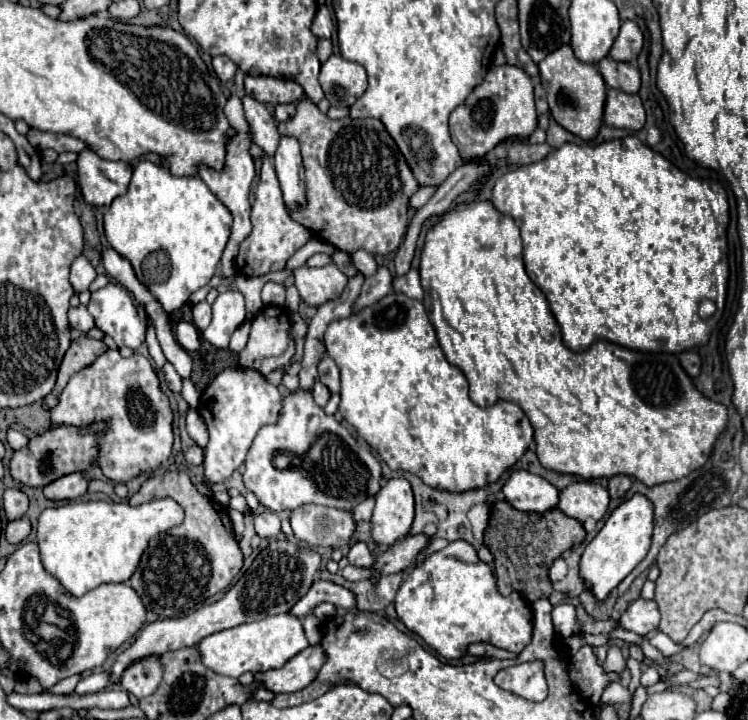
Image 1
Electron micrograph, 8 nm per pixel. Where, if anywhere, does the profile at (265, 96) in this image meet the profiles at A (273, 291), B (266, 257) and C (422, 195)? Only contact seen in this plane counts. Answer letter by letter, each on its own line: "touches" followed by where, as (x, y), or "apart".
A: apart
B: apart
C: apart

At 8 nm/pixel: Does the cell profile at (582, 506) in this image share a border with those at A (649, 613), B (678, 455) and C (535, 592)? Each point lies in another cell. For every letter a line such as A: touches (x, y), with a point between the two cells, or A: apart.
A: apart
B: touches (589, 479)
C: touches (569, 515)

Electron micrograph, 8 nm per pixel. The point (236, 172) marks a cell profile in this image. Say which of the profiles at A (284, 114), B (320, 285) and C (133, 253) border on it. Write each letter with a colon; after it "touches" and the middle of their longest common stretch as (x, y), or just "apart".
A: apart
B: apart
C: touches (229, 212)

